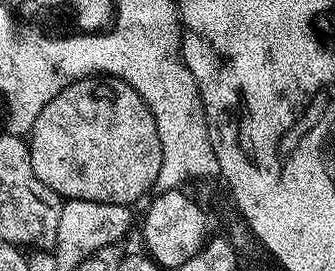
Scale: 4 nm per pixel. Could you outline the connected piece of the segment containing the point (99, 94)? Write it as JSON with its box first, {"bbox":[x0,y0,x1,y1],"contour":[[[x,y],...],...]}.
{"bbox":[29,78,163,206],"contour":[[[84,78],[65,86],[65,90],[37,114],[29,133],[29,147],[35,177],[56,197],[128,206],[135,206],[143,195],[146,197],[155,188],[163,157],[153,114],[143,105],[137,90],[118,78]]]}

